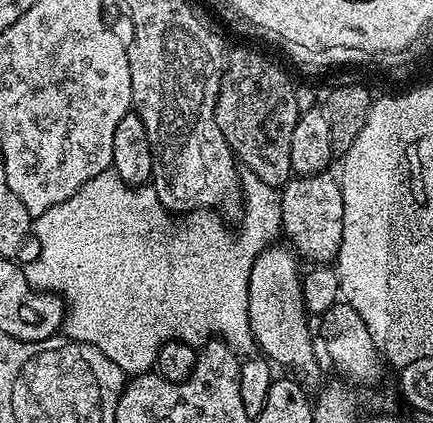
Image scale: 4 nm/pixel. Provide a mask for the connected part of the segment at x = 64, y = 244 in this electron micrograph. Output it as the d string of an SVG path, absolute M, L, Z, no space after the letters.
M111 169L99 173L99 177L91 177L91 181L87 181L74 195L67 197L67 201L63 201L51 209L47 209L47 213L38 215L32 220L31 231L35 239L37 235L38 251L37 256L29 264L24 264L23 270L27 281L37 291L50 292L63 300L65 305L64 338L74 339L75 341L86 343L95 349L99 349L107 357L111 357L111 361L115 361L115 365L119 365L119 369L123 369L126 376L129 377L152 372L159 357L159 349L162 345L169 343L173 339L177 339L181 343L197 345L202 341L208 340L210 337L216 337L223 340L232 351L238 353L252 352L255 344L253 334L251 333L251 325L249 324L249 278L251 277L251 269L255 265L257 258L265 250L278 242L279 191L278 188L264 184L259 177L250 173L240 176L239 191L242 196L245 194L245 216L241 219L241 228L238 229L237 236L233 236L225 228L224 221L217 216L218 212L216 210L202 209L190 211L184 217L178 218L181 220L176 223L173 220L176 218L159 201L159 197L152 185L129 187Z

